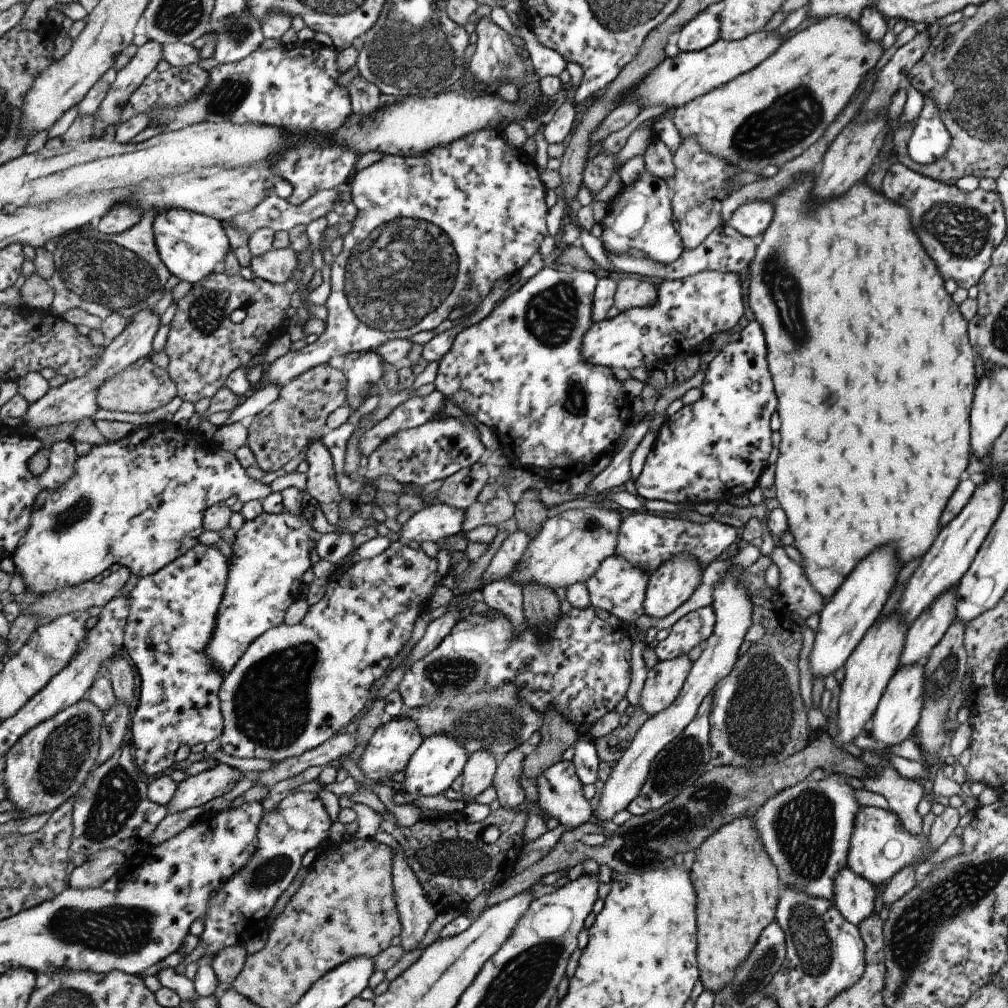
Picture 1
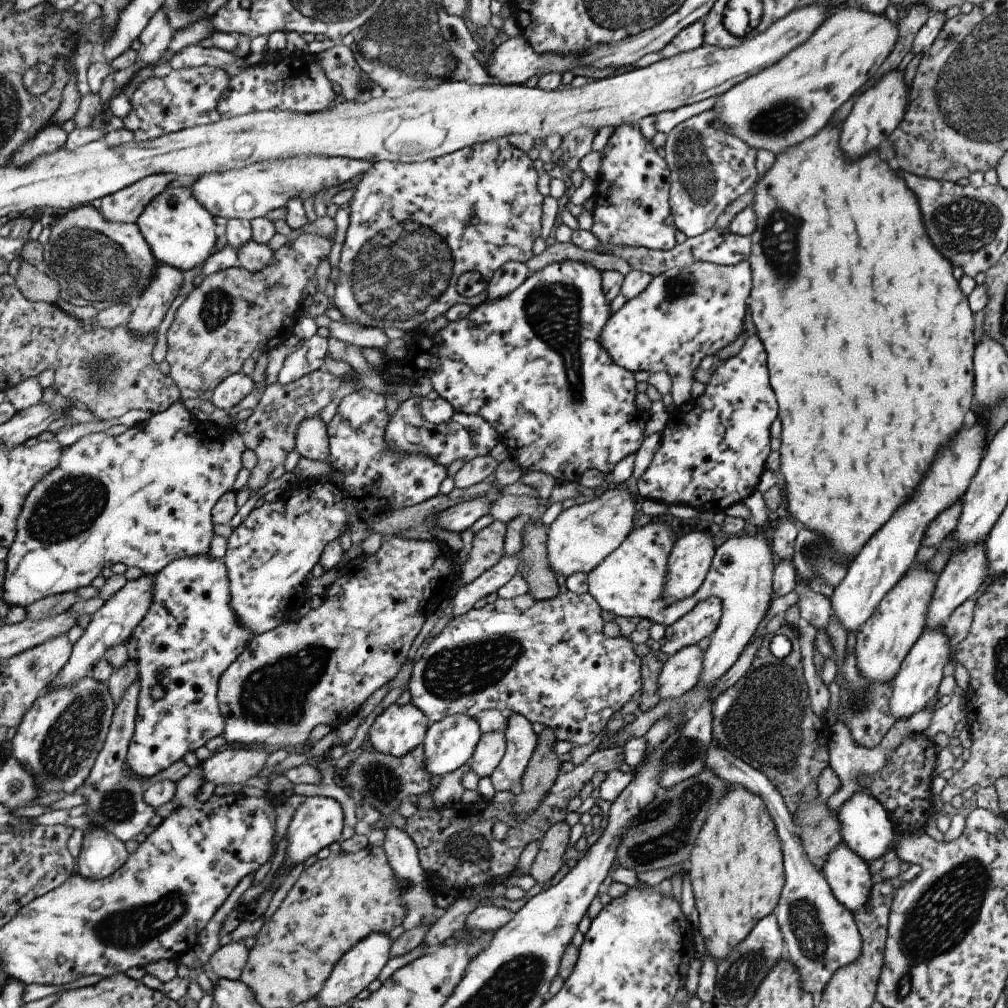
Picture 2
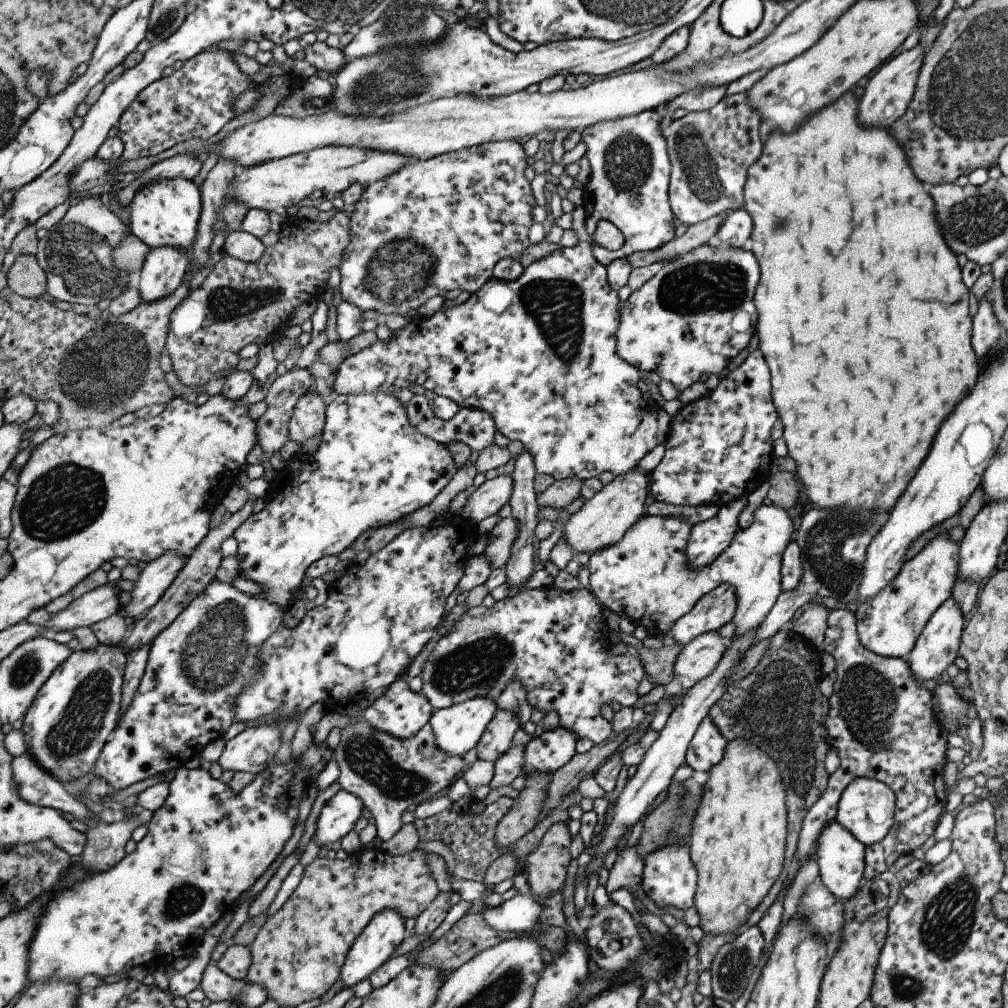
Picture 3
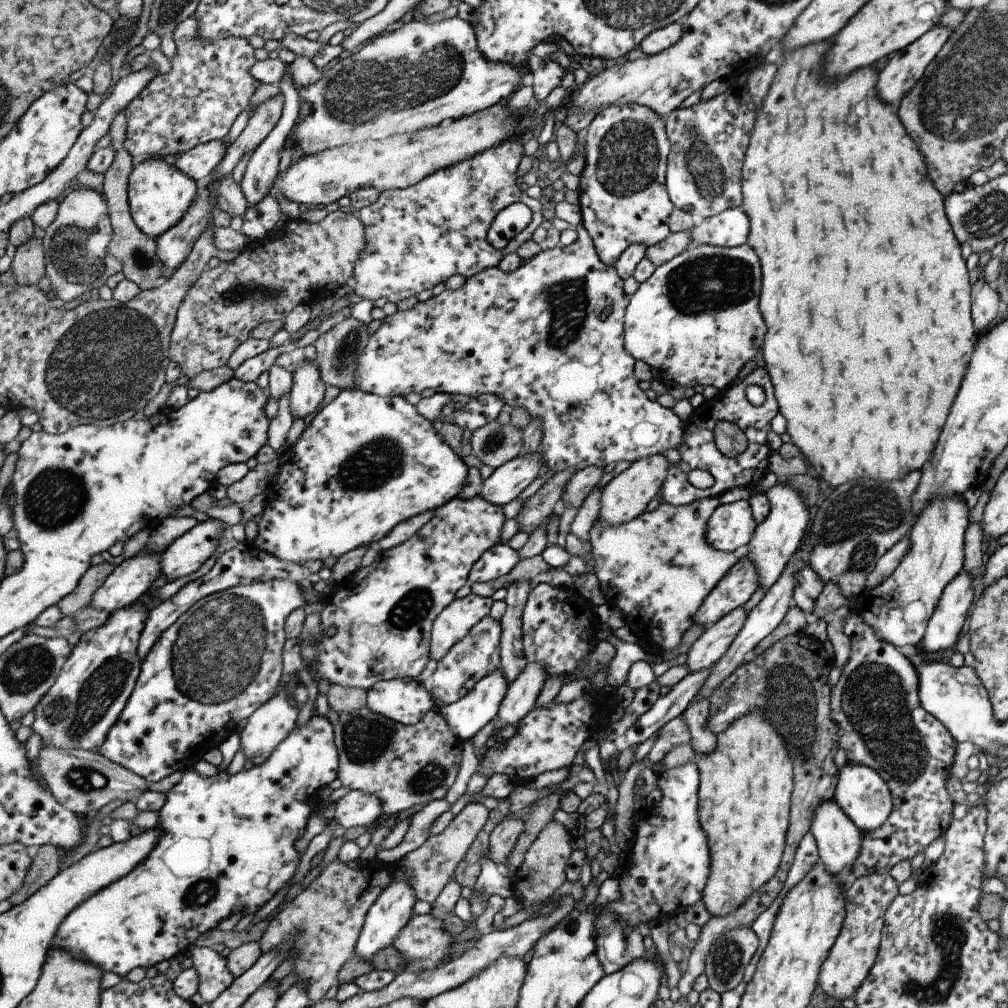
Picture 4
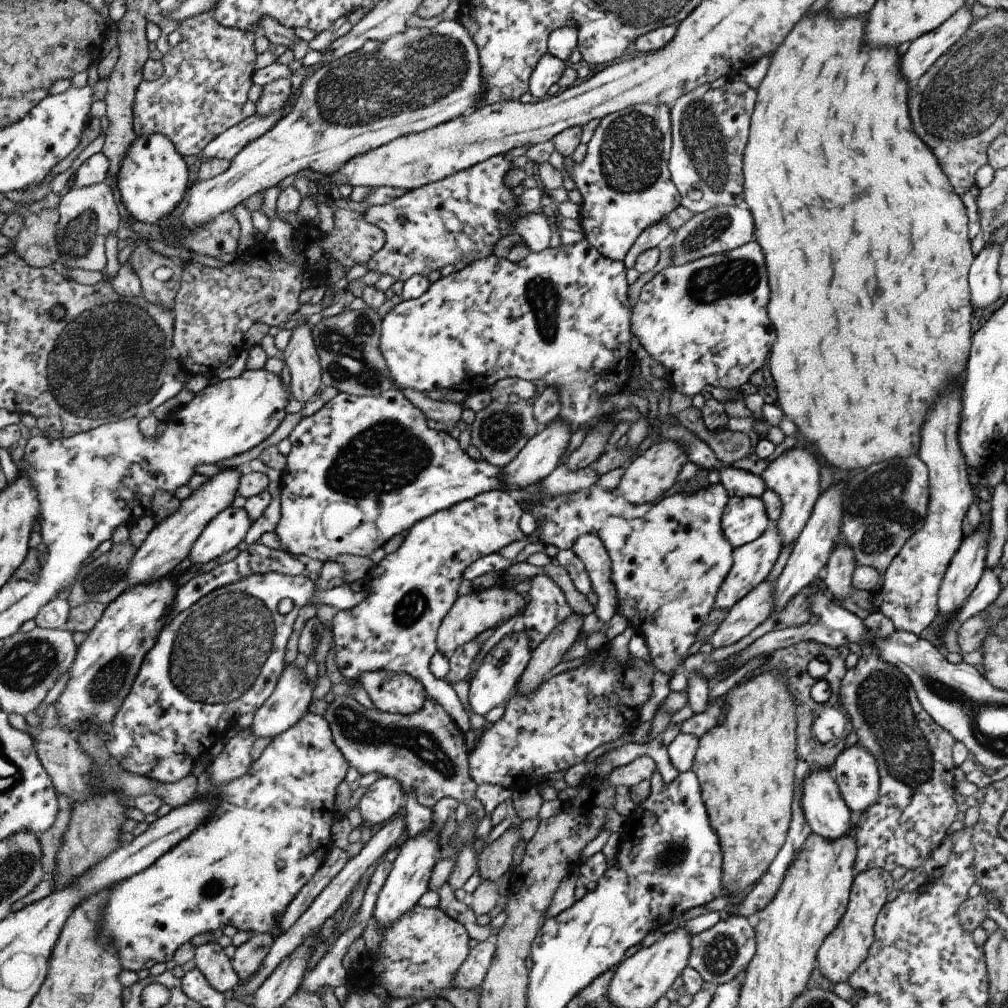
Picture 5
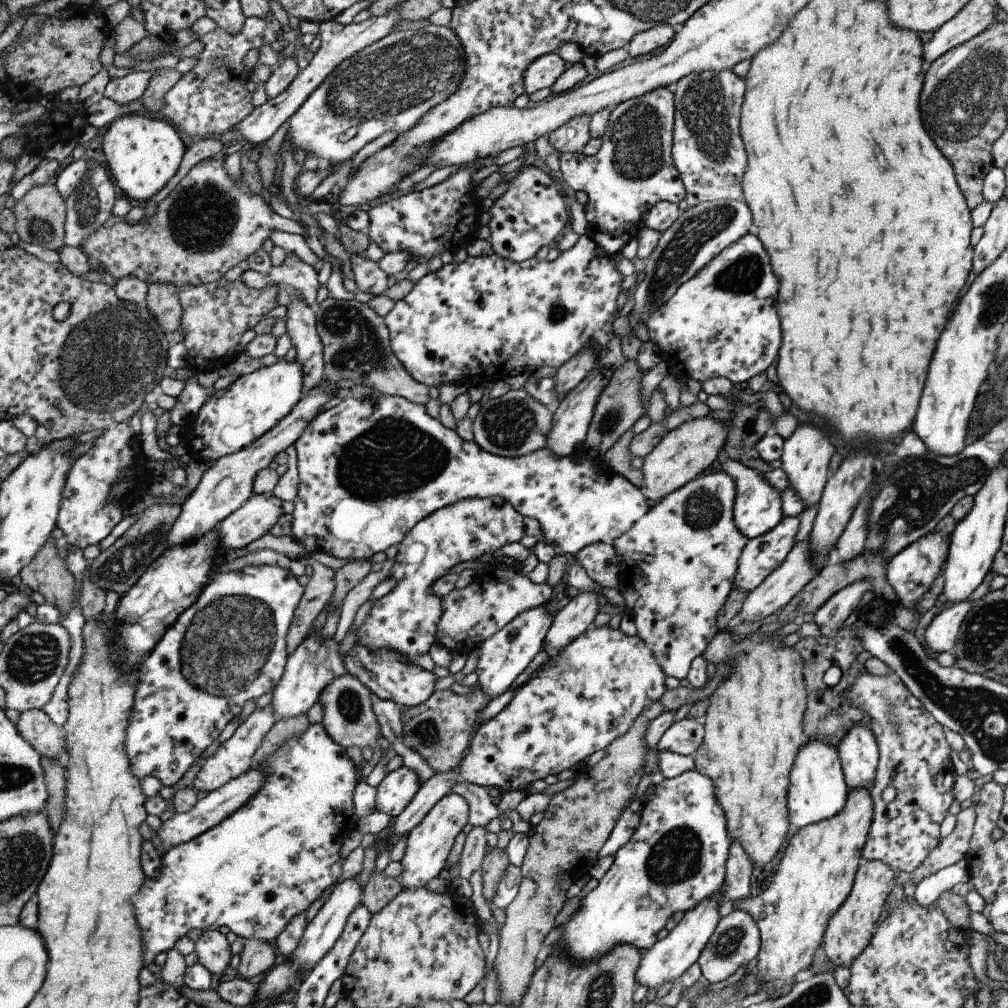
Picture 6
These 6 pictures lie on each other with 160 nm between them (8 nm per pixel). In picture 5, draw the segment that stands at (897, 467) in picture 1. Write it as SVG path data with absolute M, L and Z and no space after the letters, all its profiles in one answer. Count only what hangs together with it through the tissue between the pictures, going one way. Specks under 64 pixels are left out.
M825 10L821 12L806 12L795 24L794 27L785 35L783 44L771 54L769 58L769 68L765 78L761 80L761 84L757 86L757 98L755 98L755 106L753 112L750 112L750 125L748 130L748 139L744 146L742 156L742 194L743 203L748 211L753 216L755 222L755 242L759 244L759 248L763 250L765 256L765 264L767 264L767 276L769 276L769 304L767 304L767 314L771 318L771 324L775 328L775 344L768 354L770 375L775 380L777 386L776 403L779 404L780 410L787 416L803 434L803 438L807 442L811 442L819 454L833 466L841 468L841 470L855 470L855 468L865 468L869 464L875 464L879 460L889 460L895 456L911 456L917 454L919 448L919 426L923 422L923 414L929 408L929 404L935 400L935 396L941 392L943 386L949 384L949 378L955 380L959 376L959 372L965 368L965 360L967 360L967 352L969 352L970 336L974 328L969 324L971 318L971 301L967 284L967 275L970 264L974 259L974 254L970 249L970 240L968 239L968 216L960 196L957 196L949 184L947 177L943 176L939 162L935 160L935 156L929 152L929 148L913 134L911 130L911 120L909 120L909 112L907 112L907 82L901 80L899 76L899 61L902 55L903 48L867 48L863 44L863 26L865 22L865 14L855 16L855 18L845 18L845 20L833 20L827 16Z

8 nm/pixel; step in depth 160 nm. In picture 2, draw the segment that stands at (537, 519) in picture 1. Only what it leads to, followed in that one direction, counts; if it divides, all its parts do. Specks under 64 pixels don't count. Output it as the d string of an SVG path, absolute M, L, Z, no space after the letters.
M539 518L534 524L527 519L522 532L522 547L518 552L518 558L521 566L520 574L523 580L528 584L528 592L532 599L536 601L550 599L559 592L559 585L555 581L556 574L549 568L546 555L546 529Z

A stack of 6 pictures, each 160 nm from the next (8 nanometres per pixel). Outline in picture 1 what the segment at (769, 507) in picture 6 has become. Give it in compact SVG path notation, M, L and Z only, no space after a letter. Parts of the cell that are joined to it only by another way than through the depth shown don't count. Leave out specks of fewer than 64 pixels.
M683 553L663 561L648 578L642 602L643 614L662 619L683 604L699 586L699 561Z

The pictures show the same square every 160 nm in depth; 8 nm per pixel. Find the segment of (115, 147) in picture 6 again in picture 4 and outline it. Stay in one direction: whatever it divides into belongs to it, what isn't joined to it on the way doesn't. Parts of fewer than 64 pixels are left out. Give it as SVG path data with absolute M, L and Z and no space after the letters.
M163 158L145 160L135 167L128 186L129 206L133 220L145 235L160 239L175 226L181 224L195 206L199 188L195 180L181 172L176 165L165 162Z

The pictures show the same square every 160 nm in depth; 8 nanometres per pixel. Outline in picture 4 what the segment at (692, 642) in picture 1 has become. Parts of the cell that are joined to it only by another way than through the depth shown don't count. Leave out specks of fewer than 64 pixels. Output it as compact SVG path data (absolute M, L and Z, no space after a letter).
M743 555L703 598L692 622L704 628L713 625L731 610L743 606L756 590L757 582L754 564Z

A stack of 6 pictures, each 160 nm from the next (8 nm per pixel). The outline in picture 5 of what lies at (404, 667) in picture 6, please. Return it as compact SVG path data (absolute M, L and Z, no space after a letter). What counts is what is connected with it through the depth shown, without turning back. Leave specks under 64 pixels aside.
M379 669L363 674L363 685L377 710L384 713L410 715L419 712L429 694L423 682L411 673L396 673Z

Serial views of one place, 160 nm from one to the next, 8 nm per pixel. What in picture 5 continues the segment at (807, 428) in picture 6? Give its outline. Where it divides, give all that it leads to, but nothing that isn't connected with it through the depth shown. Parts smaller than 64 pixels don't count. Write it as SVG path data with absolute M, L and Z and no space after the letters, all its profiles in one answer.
M794 446L779 455L774 455L768 460L765 470L759 475L766 488L776 492L782 504L780 517L773 524L780 534L782 547L789 544L801 532L811 514L816 498L820 495L819 468L815 456L807 448Z

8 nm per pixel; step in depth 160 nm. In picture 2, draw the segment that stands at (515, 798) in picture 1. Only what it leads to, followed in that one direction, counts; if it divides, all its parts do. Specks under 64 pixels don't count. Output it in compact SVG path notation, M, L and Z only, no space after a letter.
M518 712L505 713L504 737L506 747L499 764L491 771L490 778L494 792L511 790L519 792L520 780L529 758L535 750L537 735L531 729L531 723L525 715Z

